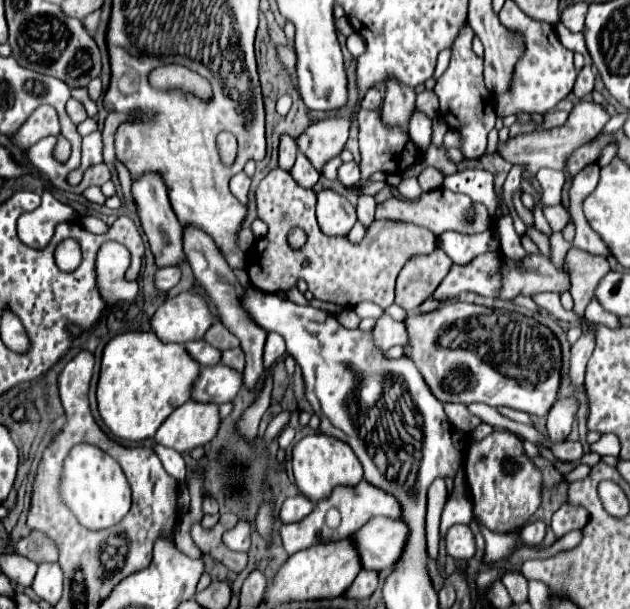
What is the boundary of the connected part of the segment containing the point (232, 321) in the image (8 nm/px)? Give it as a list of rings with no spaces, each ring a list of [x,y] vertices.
[[[187,227],[185,235],[183,235],[183,245],[185,245],[189,265],[193,269],[195,281],[199,285],[203,285],[203,289],[211,297],[213,305],[219,311],[219,319],[223,321],[223,325],[227,325],[227,329],[233,331],[233,335],[239,337],[241,349],[245,353],[243,379],[245,379],[247,387],[255,387],[255,383],[263,375],[263,345],[265,345],[267,333],[261,327],[255,327],[255,323],[251,323],[251,319],[247,319],[247,311],[243,311],[243,307],[239,307],[239,295],[243,295],[243,291],[247,291],[247,289],[237,281],[233,269],[227,265],[227,261],[223,259],[223,255],[219,253],[219,249],[215,247],[213,239],[207,233],[203,233],[201,229]]]

